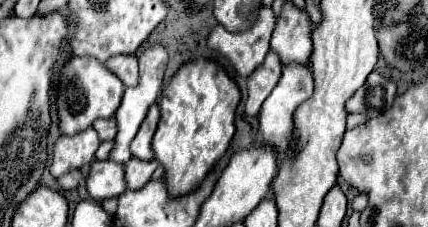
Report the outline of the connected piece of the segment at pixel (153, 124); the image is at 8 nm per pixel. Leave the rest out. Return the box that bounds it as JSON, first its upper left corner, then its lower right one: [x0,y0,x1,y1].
[131,104,159,160]

